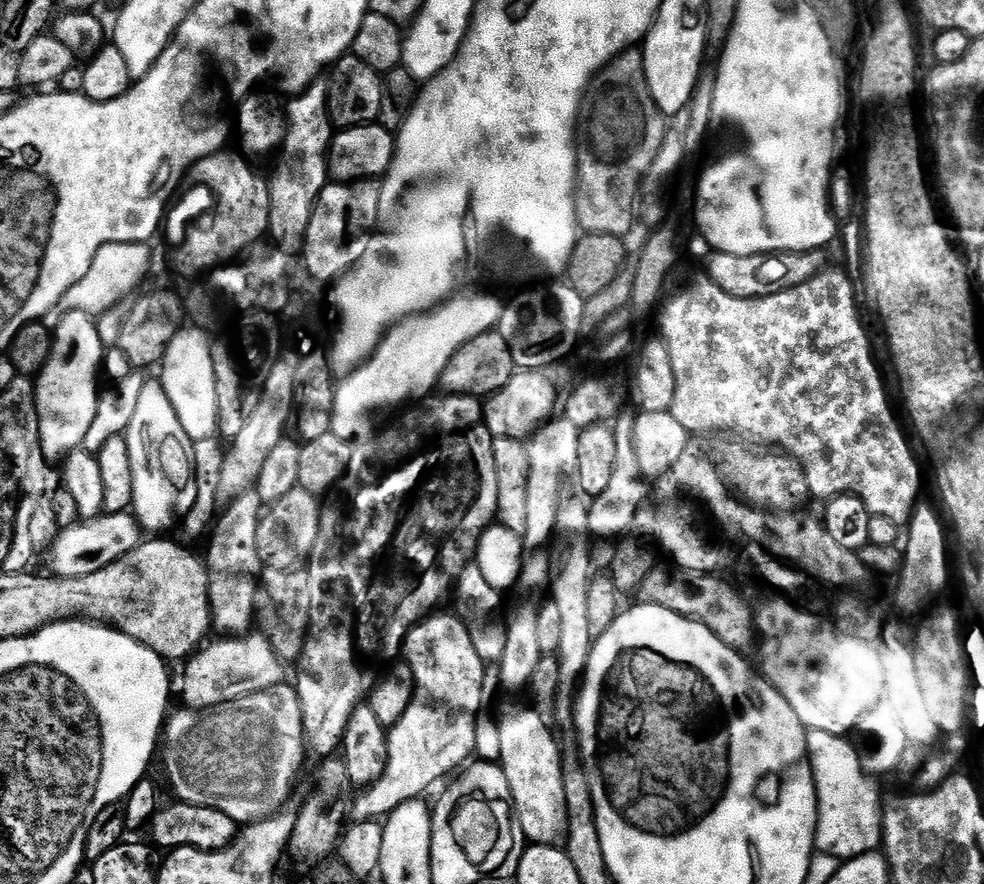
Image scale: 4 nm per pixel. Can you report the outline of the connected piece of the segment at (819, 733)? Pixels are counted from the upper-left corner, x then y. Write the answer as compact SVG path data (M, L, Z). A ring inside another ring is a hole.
M822 730L807 731L807 755L811 766L812 781L815 783L815 796L818 802L818 822L815 832L815 849L822 854L828 854L841 861L864 856L875 851L883 841L884 806L880 804L880 792L876 783L864 770L859 749L847 741L848 738L828 734Z

